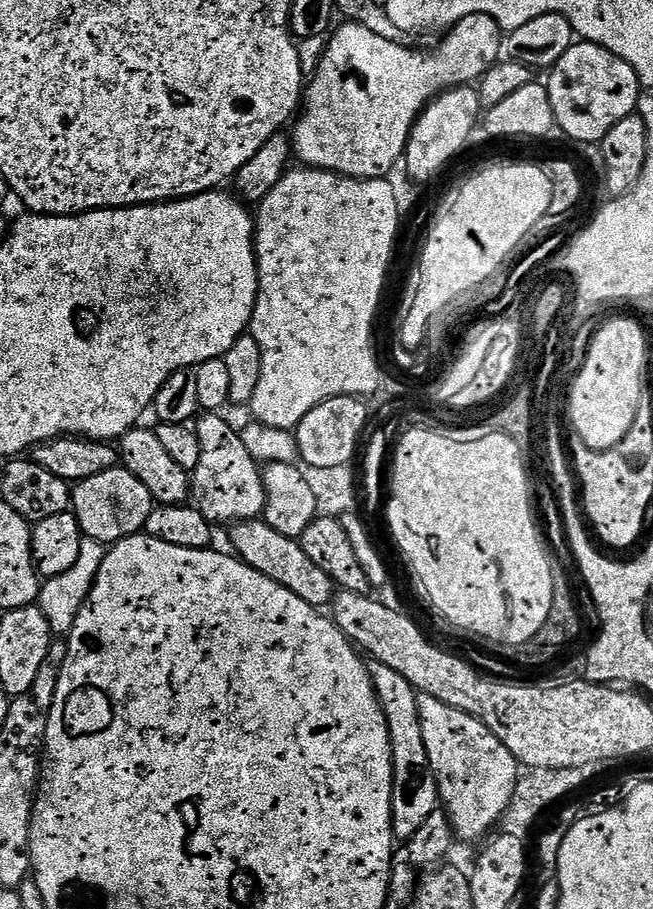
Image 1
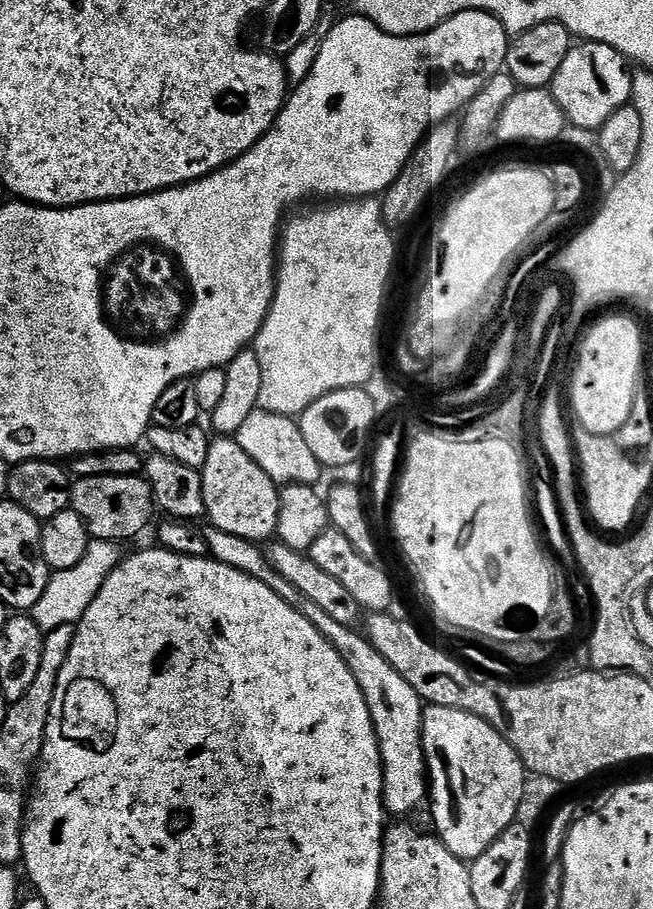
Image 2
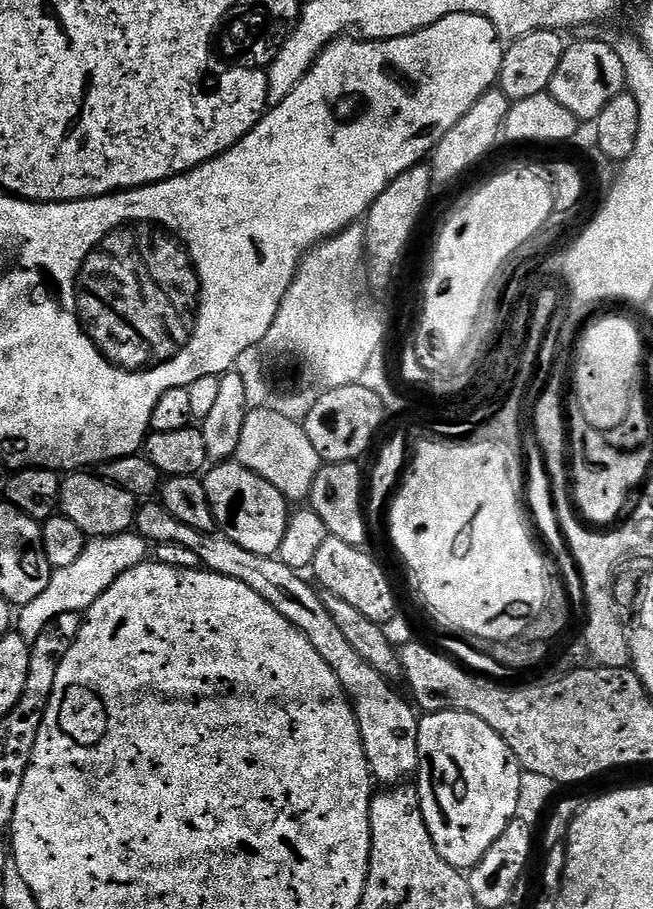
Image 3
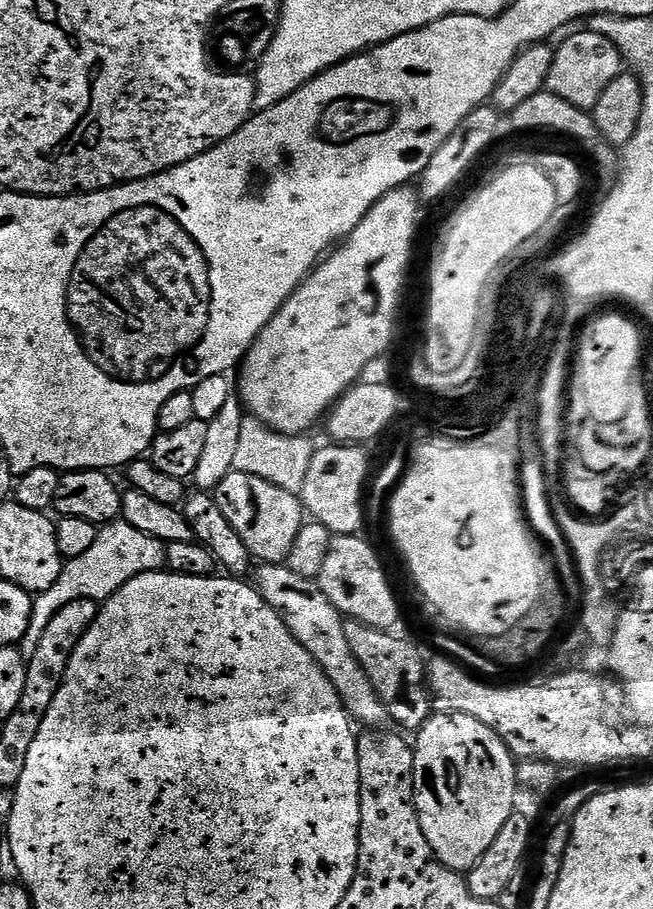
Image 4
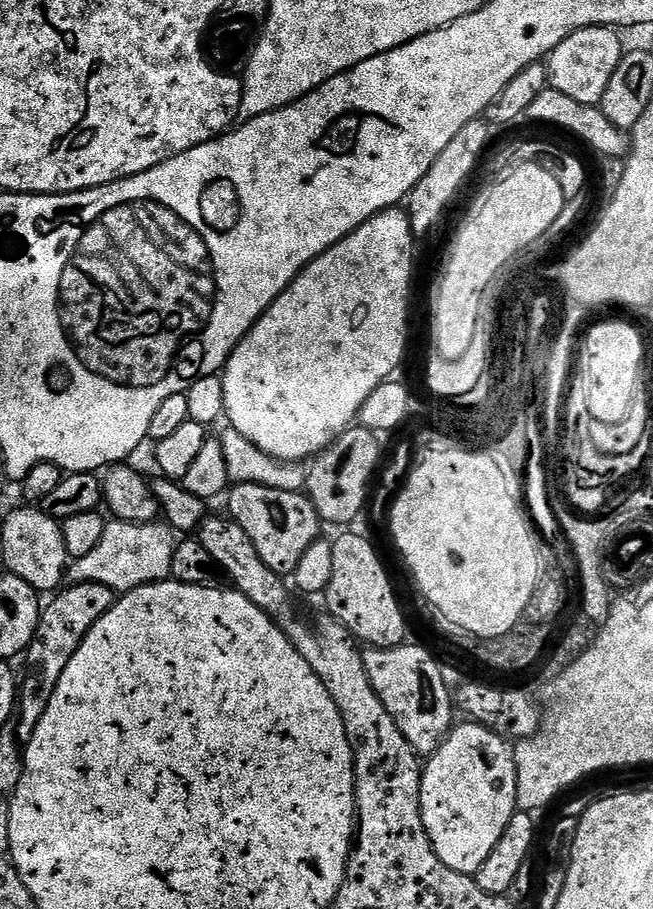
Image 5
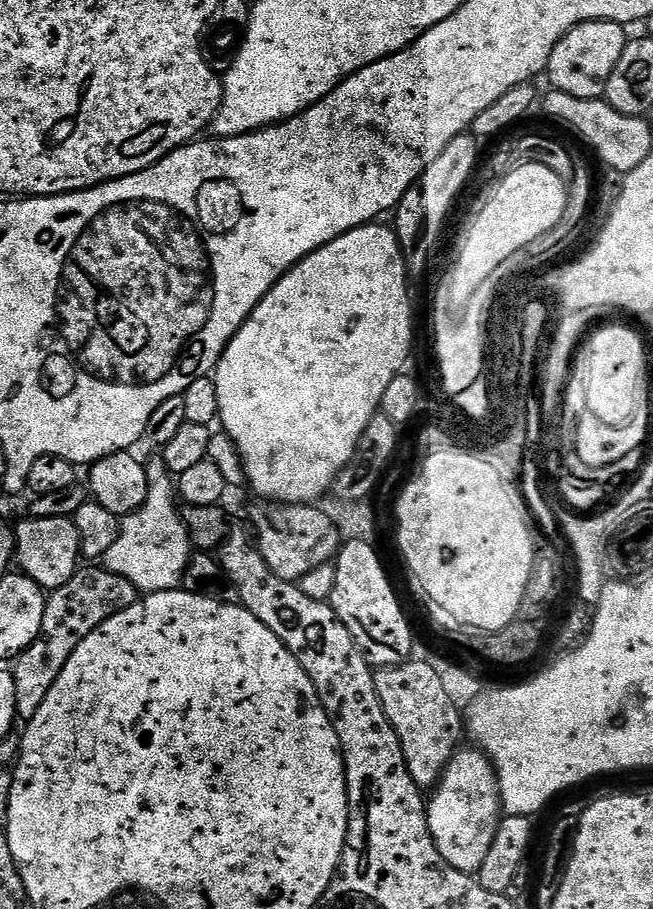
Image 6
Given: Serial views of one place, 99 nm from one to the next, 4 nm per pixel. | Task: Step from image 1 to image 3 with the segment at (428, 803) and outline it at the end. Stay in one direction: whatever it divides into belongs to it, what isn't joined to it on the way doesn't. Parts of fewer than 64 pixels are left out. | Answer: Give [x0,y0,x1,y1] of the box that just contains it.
[134,502,420,786]

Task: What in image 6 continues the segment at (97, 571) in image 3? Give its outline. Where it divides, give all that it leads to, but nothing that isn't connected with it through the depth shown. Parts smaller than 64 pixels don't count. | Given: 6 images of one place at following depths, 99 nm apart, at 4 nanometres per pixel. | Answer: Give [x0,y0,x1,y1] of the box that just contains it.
[102,458,194,593]

